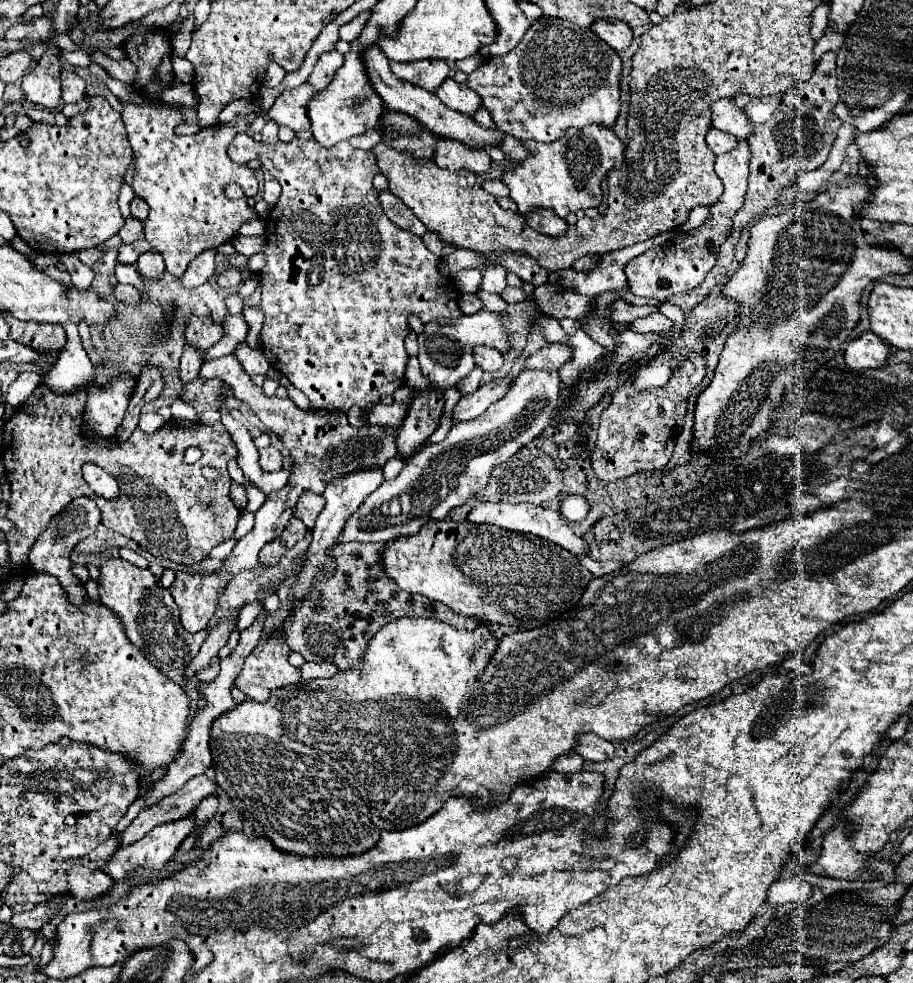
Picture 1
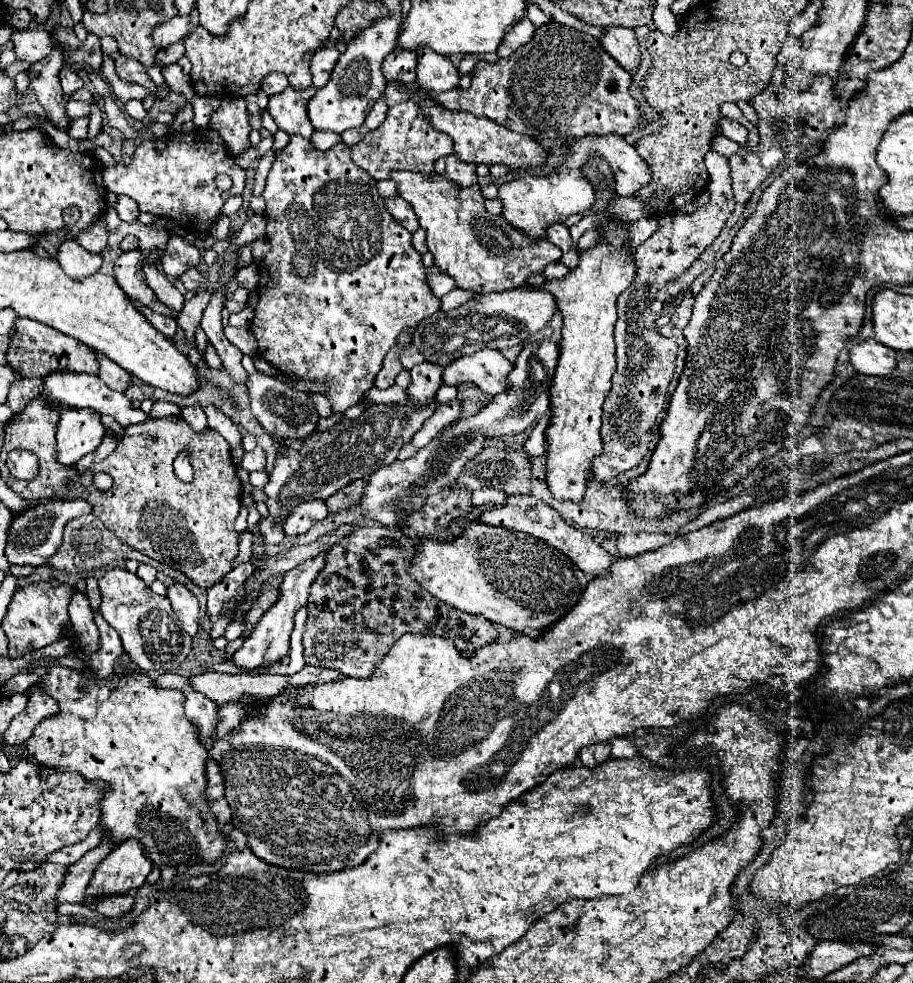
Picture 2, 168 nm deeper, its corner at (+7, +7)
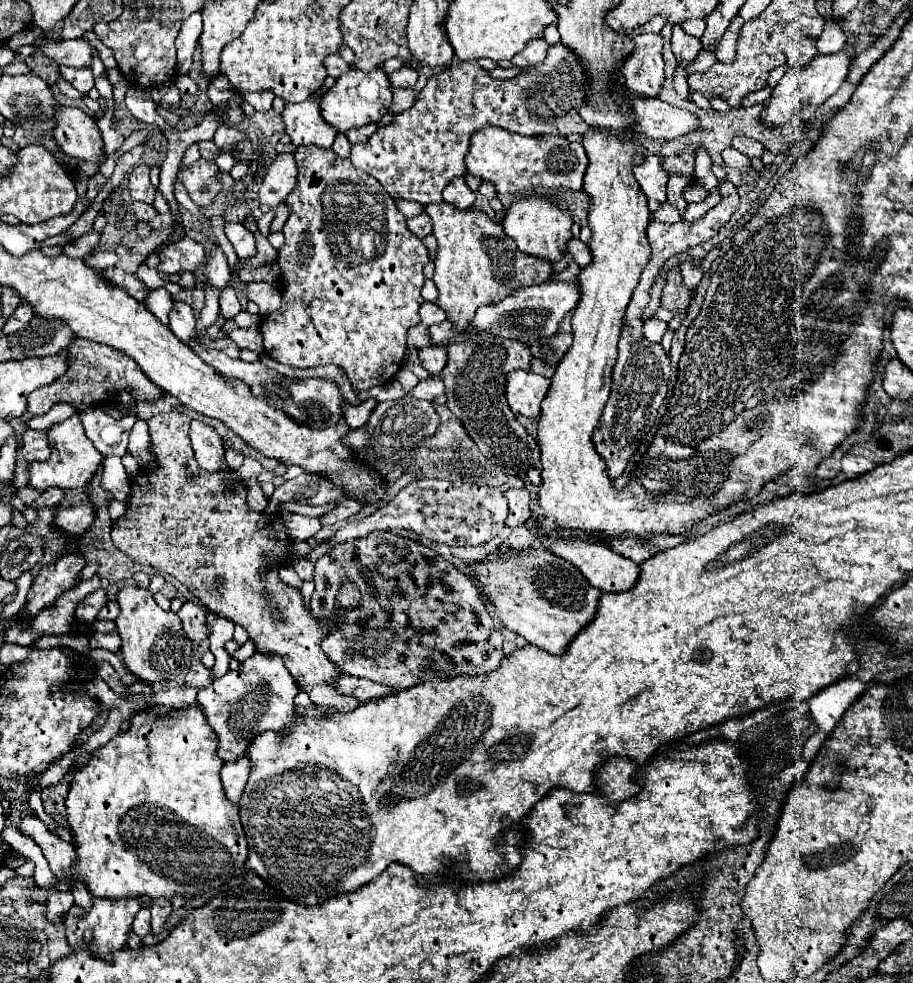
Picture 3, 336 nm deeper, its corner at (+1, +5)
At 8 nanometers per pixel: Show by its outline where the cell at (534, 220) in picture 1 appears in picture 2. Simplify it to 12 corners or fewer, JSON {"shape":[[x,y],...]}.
{"shape":[[564,224],[548,228],[548,240],[562,252],[576,250]]}

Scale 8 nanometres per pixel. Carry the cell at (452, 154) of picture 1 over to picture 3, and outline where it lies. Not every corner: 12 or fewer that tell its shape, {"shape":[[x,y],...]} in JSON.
{"shape":[[464,176],[444,188],[444,200],[456,208],[470,208],[476,194]]}

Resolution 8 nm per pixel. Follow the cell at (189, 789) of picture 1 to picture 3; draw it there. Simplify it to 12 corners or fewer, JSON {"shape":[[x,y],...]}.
{"shape":[[224,762],[220,770],[224,792],[234,804],[242,796],[250,762]]}

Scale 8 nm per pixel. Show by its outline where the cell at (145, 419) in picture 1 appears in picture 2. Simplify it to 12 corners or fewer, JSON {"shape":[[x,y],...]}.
{"shape":[[54,372],[46,392],[72,408],[92,408],[120,426],[148,414],[98,376]]}

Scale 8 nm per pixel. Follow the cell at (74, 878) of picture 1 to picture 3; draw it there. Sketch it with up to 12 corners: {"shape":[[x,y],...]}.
{"shape":[[150,910],[136,914],[132,932],[140,938],[150,932]]}

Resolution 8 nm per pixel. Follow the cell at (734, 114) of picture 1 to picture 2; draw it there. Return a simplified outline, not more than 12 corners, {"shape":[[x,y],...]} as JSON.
{"shape":[[728,118],[720,120],[720,134],[746,144],[748,130]]}

